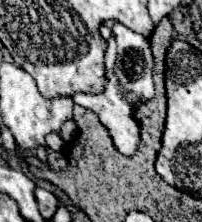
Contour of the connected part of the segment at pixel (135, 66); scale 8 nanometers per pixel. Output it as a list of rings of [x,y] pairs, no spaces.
[[[116,22],[114,28],[114,38],[116,38],[116,48],[106,50],[106,76],[108,76],[108,86],[106,90],[98,94],[74,94],[72,100],[88,110],[94,110],[100,118],[100,122],[110,130],[114,146],[118,152],[124,156],[132,156],[136,152],[136,146],[140,142],[140,132],[138,124],[130,116],[132,108],[136,102],[146,102],[154,96],[154,82],[152,82],[152,70],[154,70],[154,58],[150,50],[150,40],[124,24]]]

